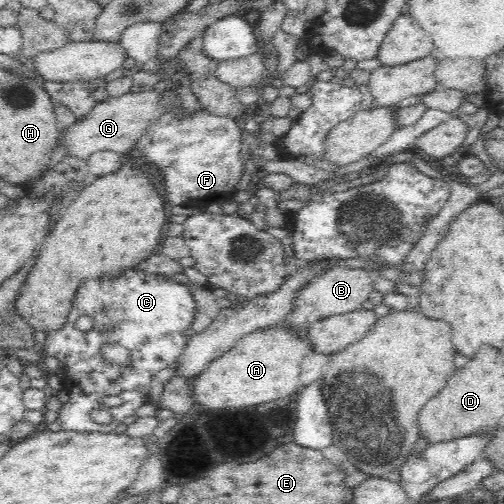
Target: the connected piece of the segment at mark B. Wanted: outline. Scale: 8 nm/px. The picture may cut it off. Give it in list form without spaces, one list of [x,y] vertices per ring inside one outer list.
[[[335,267],[325,271],[296,292],[296,306],[292,308],[292,312],[284,318],[284,321],[290,324],[291,332],[296,334],[300,340],[307,342],[309,347],[313,349],[314,345],[308,339],[309,324],[332,315],[344,314],[363,308],[364,302],[368,300],[369,294],[373,291],[372,281],[374,278],[374,272],[362,270],[362,268]]]

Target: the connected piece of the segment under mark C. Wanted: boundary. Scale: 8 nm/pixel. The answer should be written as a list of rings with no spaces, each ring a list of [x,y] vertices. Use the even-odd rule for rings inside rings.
[[[130,268],[126,269],[126,272],[122,272],[118,278],[104,276],[100,280],[88,280],[88,282],[84,282],[84,286],[80,285],[63,327],[56,332],[48,332],[44,345],[39,347],[44,351],[43,359],[49,356],[58,358],[65,374],[65,377],[62,378],[63,389],[69,393],[69,401],[61,406],[57,419],[47,423],[47,430],[52,432],[86,432],[90,430],[105,433],[114,431],[126,416],[135,414],[140,406],[149,403],[152,376],[156,372],[168,368],[184,353],[189,339],[188,335],[191,333],[190,326],[194,319],[195,300],[190,288],[184,284],[178,284],[172,276],[149,274],[141,269]],[[80,316],[92,318],[92,329],[88,332],[82,332],[76,327],[76,320]],[[106,344],[124,346],[130,352],[132,362],[128,366],[110,364],[100,353],[102,346],[106,346]],[[106,396],[120,396],[123,403],[116,407],[108,407],[106,404],[102,404],[102,400]],[[98,408],[106,410],[112,415],[111,423],[98,424],[92,421],[90,412],[98,410]]]

